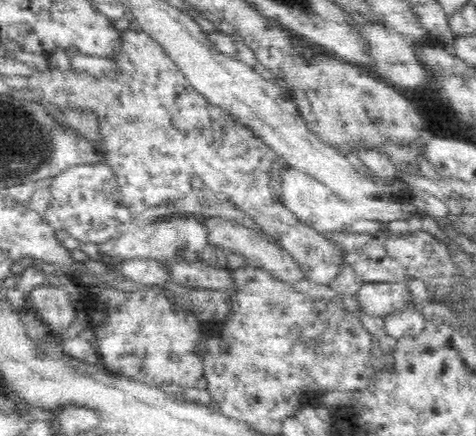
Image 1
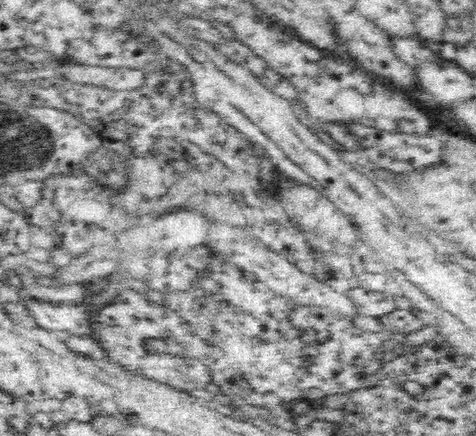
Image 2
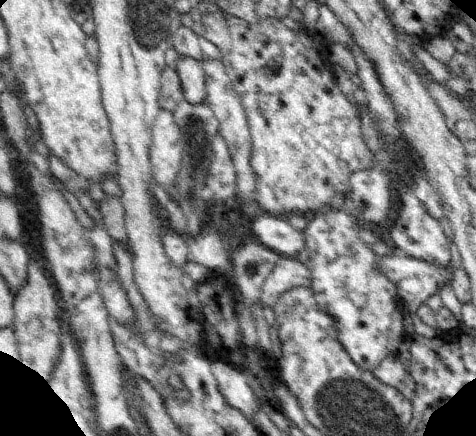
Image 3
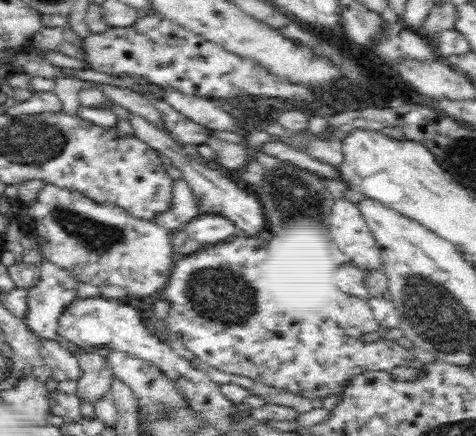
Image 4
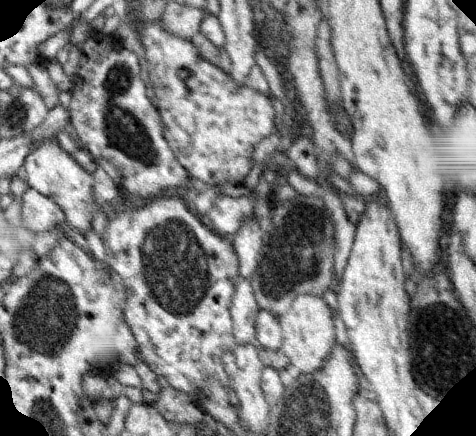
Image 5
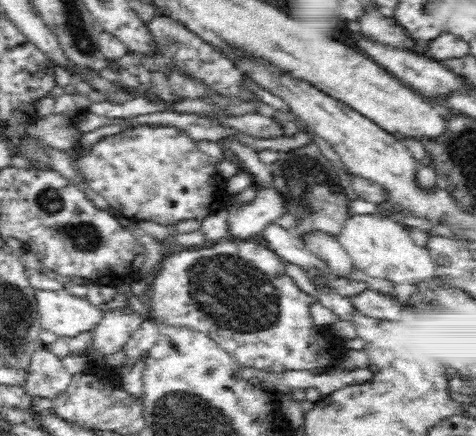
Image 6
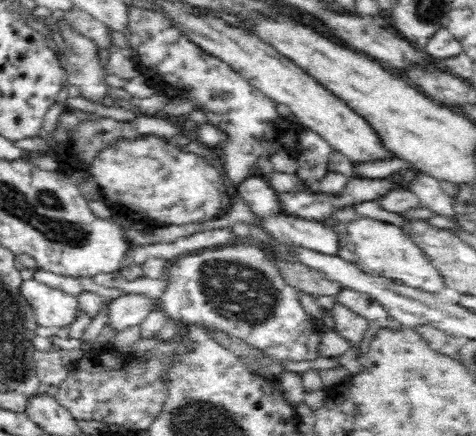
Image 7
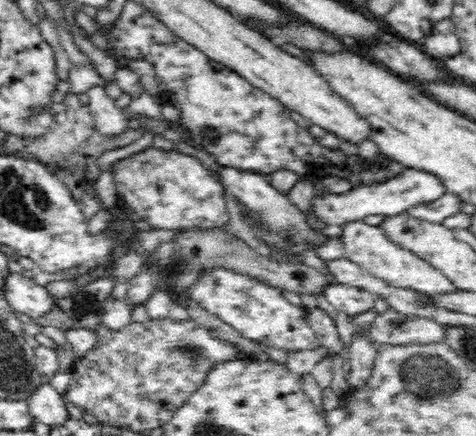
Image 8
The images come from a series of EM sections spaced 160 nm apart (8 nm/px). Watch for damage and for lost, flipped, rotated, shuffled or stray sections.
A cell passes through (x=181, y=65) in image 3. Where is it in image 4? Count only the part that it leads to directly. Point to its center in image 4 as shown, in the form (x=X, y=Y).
(x=351, y=279)

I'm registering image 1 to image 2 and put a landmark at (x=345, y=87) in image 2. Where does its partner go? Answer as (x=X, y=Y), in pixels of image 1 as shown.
(x=345, y=84)

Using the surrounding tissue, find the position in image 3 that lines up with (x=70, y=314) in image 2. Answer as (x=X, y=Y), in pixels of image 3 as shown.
(x=426, y=246)

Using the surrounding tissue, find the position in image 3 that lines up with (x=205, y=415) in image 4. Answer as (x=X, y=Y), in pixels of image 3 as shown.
(x=390, y=88)

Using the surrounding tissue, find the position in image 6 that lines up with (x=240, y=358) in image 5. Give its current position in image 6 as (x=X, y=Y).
(x=342, y=310)

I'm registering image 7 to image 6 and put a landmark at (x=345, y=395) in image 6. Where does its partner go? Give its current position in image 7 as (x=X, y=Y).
(x=345, y=395)

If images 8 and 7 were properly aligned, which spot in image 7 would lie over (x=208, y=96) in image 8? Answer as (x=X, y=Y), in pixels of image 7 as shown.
(x=207, y=95)

